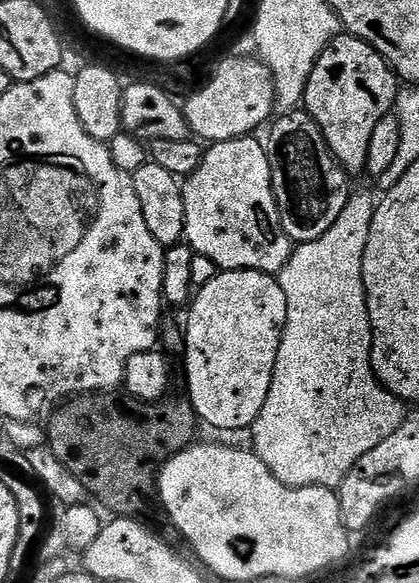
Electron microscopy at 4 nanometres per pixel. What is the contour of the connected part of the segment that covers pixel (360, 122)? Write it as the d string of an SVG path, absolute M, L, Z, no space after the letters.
M349 34L335 36L314 63L306 83L304 110L314 119L328 150L347 173L365 169L368 138L372 138L376 122L391 115L399 91L399 77L382 55L368 42Z

